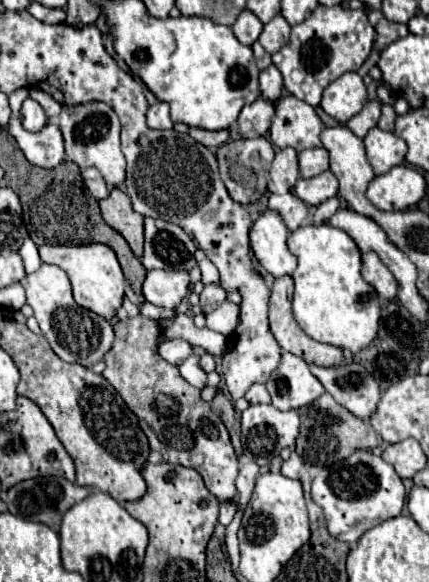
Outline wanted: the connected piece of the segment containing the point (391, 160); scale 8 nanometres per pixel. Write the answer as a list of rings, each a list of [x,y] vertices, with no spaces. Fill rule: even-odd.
[[[374,127],[364,137],[364,145],[366,145],[368,163],[372,165],[376,175],[384,175],[392,167],[404,163],[406,143],[400,137],[396,137],[394,133]]]

